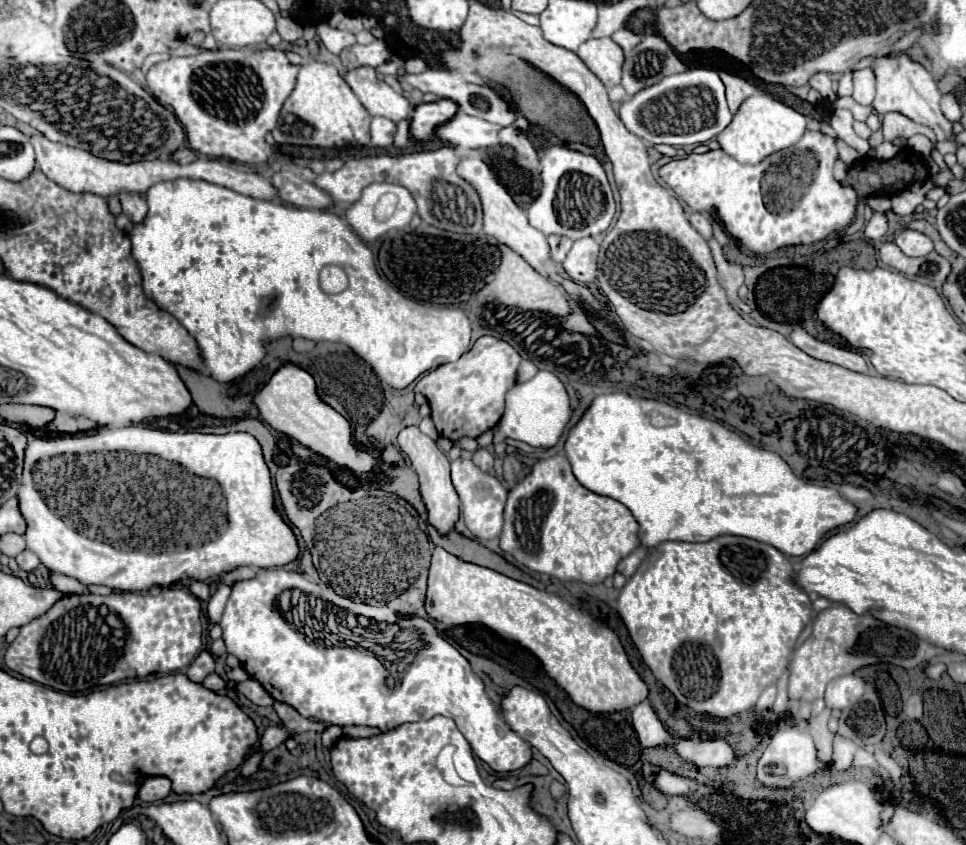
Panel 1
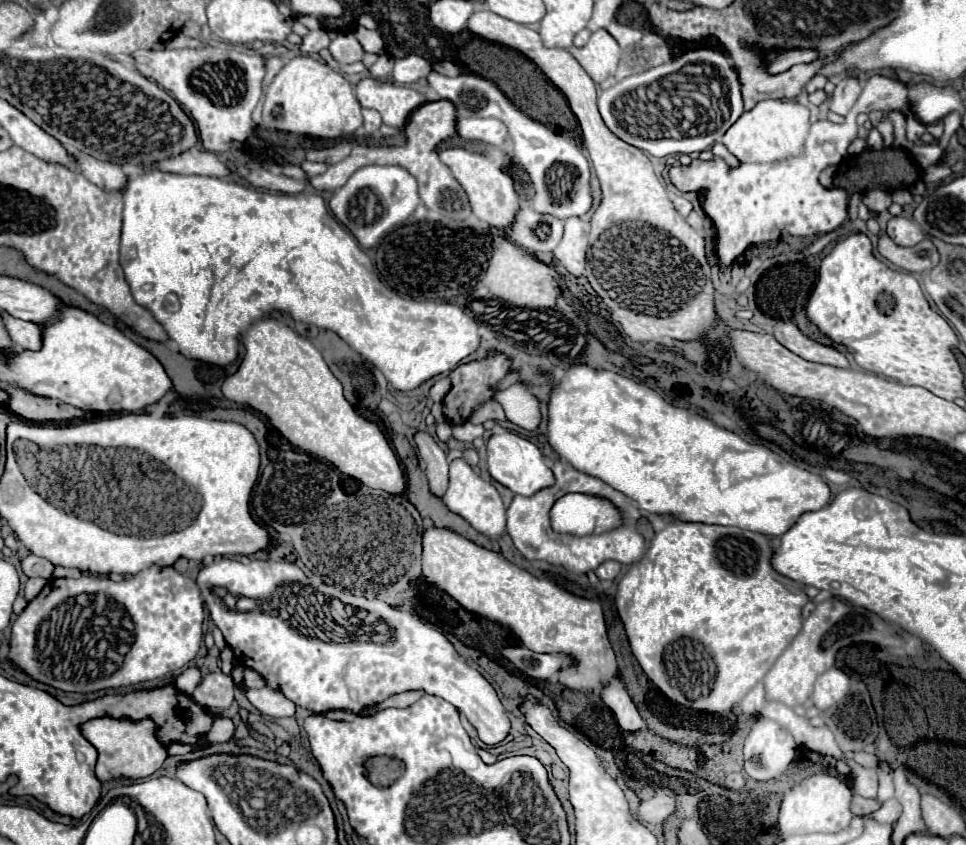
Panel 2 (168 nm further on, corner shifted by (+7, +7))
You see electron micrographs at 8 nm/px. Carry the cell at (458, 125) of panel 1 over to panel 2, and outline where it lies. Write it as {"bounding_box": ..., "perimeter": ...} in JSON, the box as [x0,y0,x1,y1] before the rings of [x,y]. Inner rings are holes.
{"bounding_box":[457,117,509,145],"perimeter":[[[467,117],[467,119],[457,119],[457,133],[463,139],[469,141],[483,141],[489,145],[501,145],[509,133],[507,127],[499,119],[477,119],[477,117]]]}

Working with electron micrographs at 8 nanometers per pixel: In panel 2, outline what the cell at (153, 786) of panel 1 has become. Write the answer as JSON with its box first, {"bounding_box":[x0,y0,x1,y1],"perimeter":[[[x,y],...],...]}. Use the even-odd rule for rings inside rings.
{"bounding_box":[81,715,167,781],"perimeter":[[[111,715],[93,717],[81,725],[81,735],[97,749],[95,775],[99,781],[109,781],[117,777],[139,779],[153,775],[167,757],[167,749],[157,739],[157,725],[151,717],[145,717],[141,721],[127,721],[125,717]]]}

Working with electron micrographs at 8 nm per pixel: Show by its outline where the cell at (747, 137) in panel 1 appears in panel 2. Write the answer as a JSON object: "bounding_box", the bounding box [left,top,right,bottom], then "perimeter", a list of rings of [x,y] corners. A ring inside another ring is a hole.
{"bounding_box":[723,101,811,163],"perimeter":[[[761,101],[753,111],[747,111],[739,121],[725,133],[723,145],[741,161],[741,163],[771,163],[787,157],[795,157],[805,147],[805,137],[811,127],[809,109],[795,101]]]}

